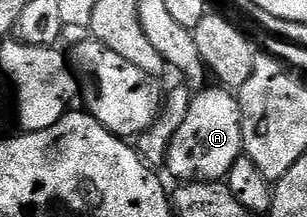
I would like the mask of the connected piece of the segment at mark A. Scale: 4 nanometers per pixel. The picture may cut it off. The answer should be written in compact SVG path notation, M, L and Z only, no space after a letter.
M222 86L214 87L207 88L204 92L196 91L192 95L185 122L177 126L171 145L167 147L166 175L171 175L175 182L213 184L226 181L229 170L233 170L233 162L237 162L237 158L244 155L239 97L234 91Z

